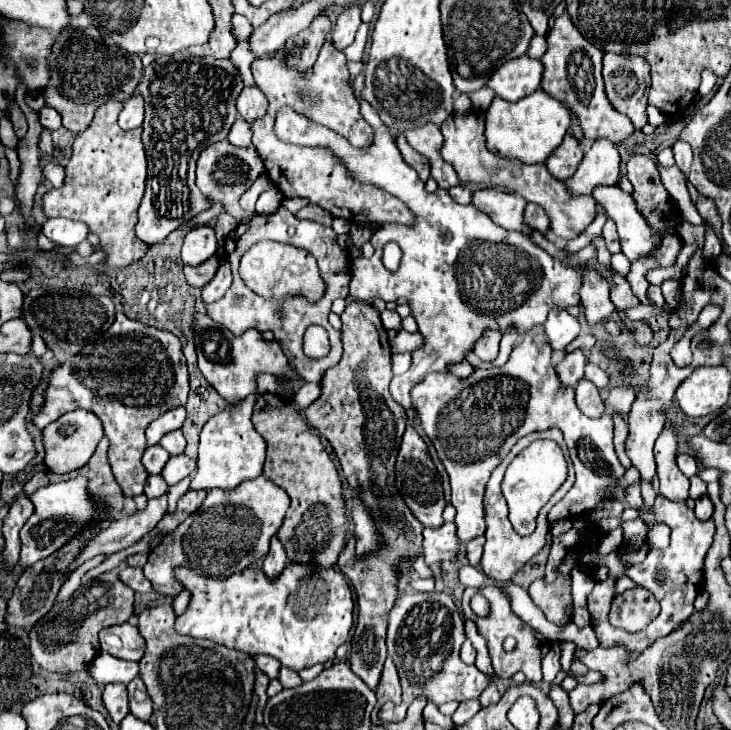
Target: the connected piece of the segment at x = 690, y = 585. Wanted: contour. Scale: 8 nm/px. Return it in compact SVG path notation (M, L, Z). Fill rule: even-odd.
M662 496L656 498L652 508L642 506L642 508L638 508L638 512L640 512L640 518L644 520L644 524L648 528L652 524L666 524L672 530L668 548L650 548L648 556L642 564L626 568L626 576L630 580L634 580L638 586L648 588L654 594L654 598L660 602L662 610L660 610L658 618L648 626L648 630L642 630L638 634L630 634L622 628L610 626L608 614L610 614L610 604L612 604L612 598L614 598L614 586L616 586L618 578L606 578L604 582L594 586L592 594L588 596L588 610L590 610L590 616L592 616L592 628L596 632L596 638L598 638L600 646L626 646L626 650L642 652L642 650L650 648L658 638L664 638L666 634L670 634L676 624L680 624L682 620L686 620L694 612L694 600L696 600L696 596L700 592L700 586L702 586L704 558L706 558L706 552L712 546L714 522L712 520L710 522L700 522L700 520L696 520L694 512L686 506L686 502L670 502L668 498L662 498ZM658 570L666 572L666 584L656 584L654 576L656 576ZM590 598L592 598L594 608L590 608ZM596 606L598 608L602 606L602 608L598 610Z

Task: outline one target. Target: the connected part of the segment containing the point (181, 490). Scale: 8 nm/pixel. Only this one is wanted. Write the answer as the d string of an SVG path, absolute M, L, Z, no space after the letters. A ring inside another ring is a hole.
M188 476L178 482L176 485L169 487L167 492L167 513L174 513L174 511L176 510L177 501L189 490L190 483L191 478L190 476Z

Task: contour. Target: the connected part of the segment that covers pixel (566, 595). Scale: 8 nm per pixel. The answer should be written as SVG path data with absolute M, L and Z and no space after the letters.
M556 574L556 580L552 584L546 584L544 580L532 582L528 590L532 602L544 612L546 620L554 624L568 622L566 616L572 612L572 598L570 598L570 576L562 578Z

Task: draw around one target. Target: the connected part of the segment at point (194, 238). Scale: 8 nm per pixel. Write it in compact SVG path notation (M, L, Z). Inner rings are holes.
M196 226L184 236L182 262L198 266L216 254L216 234L212 226Z

